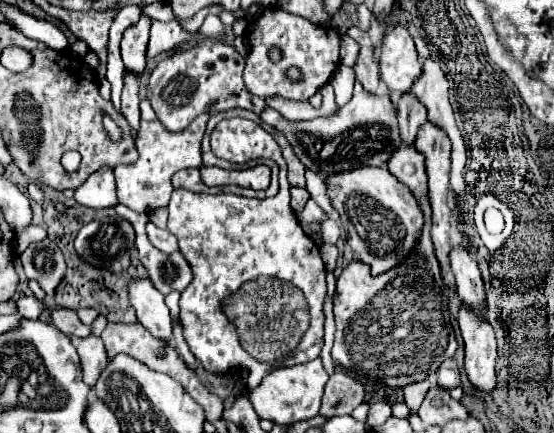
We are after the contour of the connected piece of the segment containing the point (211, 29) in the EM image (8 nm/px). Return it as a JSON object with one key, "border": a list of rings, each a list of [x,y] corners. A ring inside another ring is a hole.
{"border":[[[207,16],[203,26],[201,26],[201,34],[205,38],[223,38],[225,34],[225,24],[219,20],[219,16]]]}

